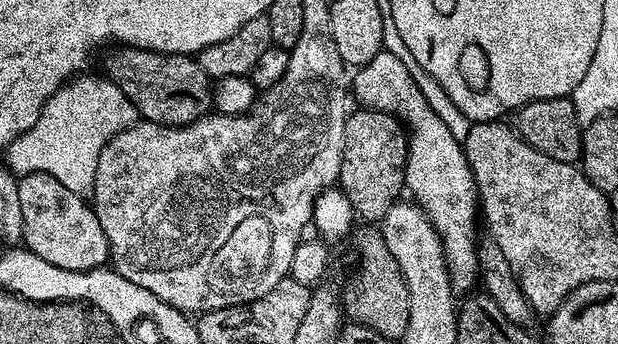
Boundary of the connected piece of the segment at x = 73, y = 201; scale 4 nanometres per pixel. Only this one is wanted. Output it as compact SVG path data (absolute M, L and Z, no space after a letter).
M24 174L19 178L21 216L25 220L22 245L41 260L57 264L66 270L98 270L106 267L111 249L97 220L94 209L83 203L79 194L70 190L68 183L48 174Z

